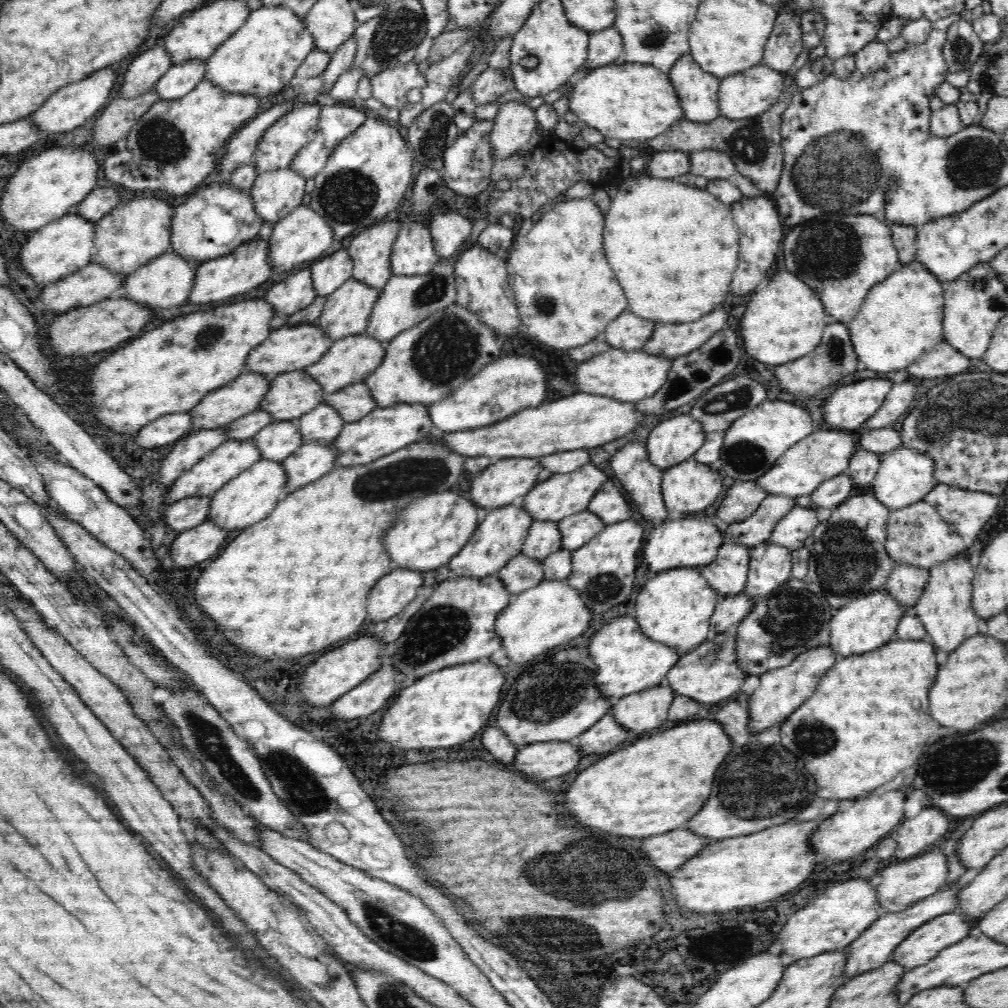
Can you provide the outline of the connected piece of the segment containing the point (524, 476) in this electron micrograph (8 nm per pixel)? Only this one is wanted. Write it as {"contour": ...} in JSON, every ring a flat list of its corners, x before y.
{"contour":[[537,458,495,460,483,472,472,478,469,490,471,501,477,507,487,510,519,503,538,484,536,478,542,470,542,465]]}

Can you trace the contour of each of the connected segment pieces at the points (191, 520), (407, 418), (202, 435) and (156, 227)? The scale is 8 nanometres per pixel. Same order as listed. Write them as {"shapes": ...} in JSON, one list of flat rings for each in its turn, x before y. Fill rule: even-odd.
{"shapes":[[[188,496,172,503,165,510,166,528,174,532,184,532,206,521,212,496]],[[399,403,389,408,377,407,356,422,344,423,335,440,337,452,335,467,362,467,400,448,406,448,410,443,428,437,435,431,428,407,422,404,407,403]],[[225,427,200,429,177,441,170,454,162,460,159,481,171,487,174,481,198,464,203,456,218,448,227,438]],[[151,193,116,205,95,223,95,253,91,256,91,263,105,266,120,276,132,274,137,268,172,249,170,235,173,212,172,205]]]}

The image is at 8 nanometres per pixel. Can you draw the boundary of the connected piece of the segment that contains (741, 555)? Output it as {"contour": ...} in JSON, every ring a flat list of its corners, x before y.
{"contour":[[724,542,716,560,701,568,702,576,716,591,718,598,743,592,749,571,749,558,748,547]]}

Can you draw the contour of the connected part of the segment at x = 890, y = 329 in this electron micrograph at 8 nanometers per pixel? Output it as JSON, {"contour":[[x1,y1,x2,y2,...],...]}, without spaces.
{"contour":[[917,260,892,272,884,282,876,284,864,299,862,310,849,324,854,350,860,362,874,372,892,372,910,366,928,348,942,343,944,290,942,283]]}

